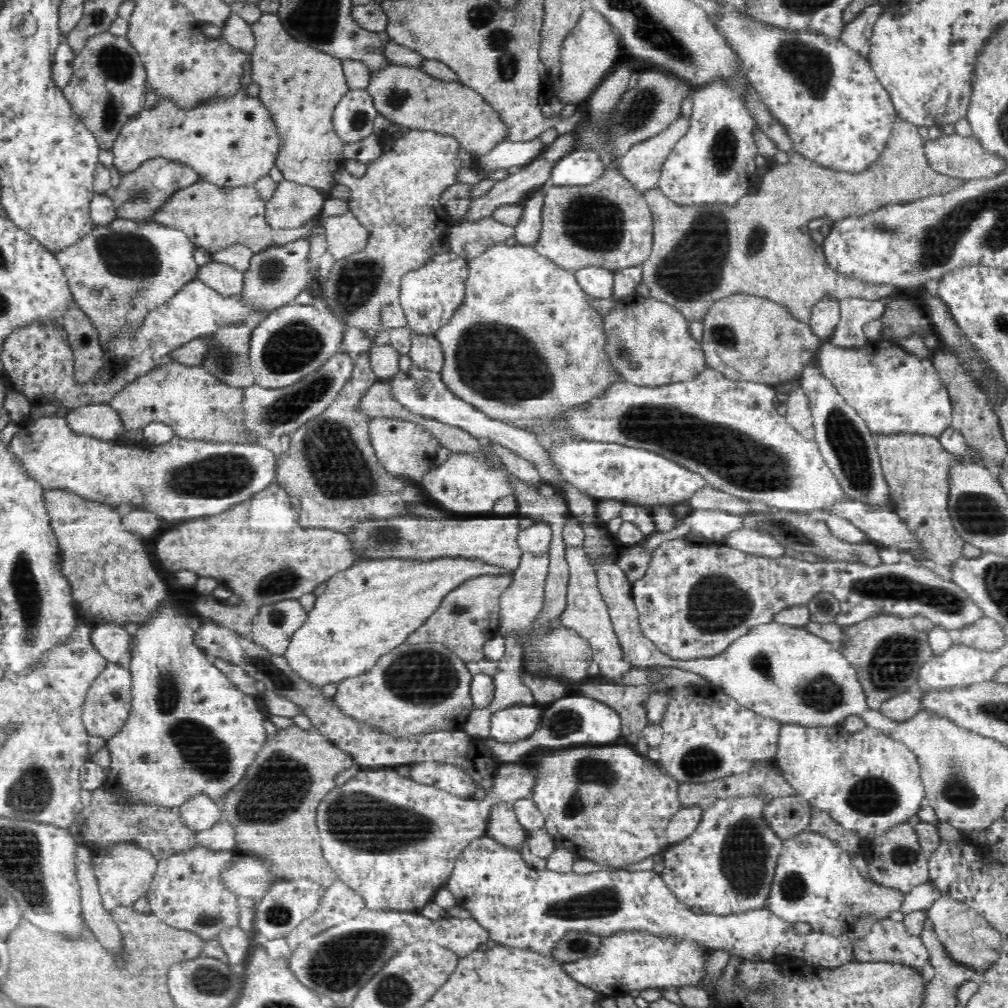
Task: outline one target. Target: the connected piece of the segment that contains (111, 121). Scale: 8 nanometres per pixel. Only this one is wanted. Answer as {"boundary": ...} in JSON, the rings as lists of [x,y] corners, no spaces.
{"boundary":[[[107,31],[90,37],[81,52],[76,54],[73,60],[73,78],[62,92],[75,116],[78,116],[79,120],[96,137],[98,146],[102,150],[111,150],[113,142],[118,138],[124,124],[130,118],[134,118],[139,111],[144,110],[147,86],[145,63],[142,62],[138,51],[125,36],[114,36]]]}

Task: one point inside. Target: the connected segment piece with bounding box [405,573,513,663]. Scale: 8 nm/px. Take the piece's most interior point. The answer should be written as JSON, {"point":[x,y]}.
{"point":[469,618]}

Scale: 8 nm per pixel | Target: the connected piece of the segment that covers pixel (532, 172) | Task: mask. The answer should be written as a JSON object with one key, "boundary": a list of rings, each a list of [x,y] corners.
{"boundary":[[[574,132],[558,135],[556,140],[549,147],[545,147],[529,165],[520,167],[518,172],[506,177],[504,181],[496,182],[494,188],[491,188],[484,196],[470,201],[469,212],[460,221],[453,221],[452,225],[454,223],[478,222],[478,220],[482,220],[482,218],[490,218],[492,212],[494,212],[493,210],[498,208],[498,206],[503,204],[518,204],[522,198],[526,198],[525,196],[528,192],[534,192],[536,188],[545,186],[545,184],[549,183],[553,166],[561,158],[564,158],[564,156],[574,151],[574,142]]]}

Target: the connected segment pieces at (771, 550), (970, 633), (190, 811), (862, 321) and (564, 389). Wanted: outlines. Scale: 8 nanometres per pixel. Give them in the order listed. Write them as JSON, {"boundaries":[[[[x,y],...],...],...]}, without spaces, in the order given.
{"boundaries":[[[[744,526],[733,530],[721,543],[731,548],[738,548],[744,554],[766,558],[785,556],[785,546],[782,546],[769,532],[762,532],[756,528]]],[[[982,617],[960,629],[959,642],[978,650],[992,651],[1006,642],[1002,627],[990,617]]],[[[197,794],[176,810],[182,822],[195,833],[210,828],[214,823],[222,820],[220,804],[214,802],[207,794]]],[[[844,298],[840,302],[841,317],[828,343],[844,349],[857,349],[868,342],[864,332],[867,322],[880,318],[885,304],[880,299],[866,301],[863,298]]],[[[504,242],[494,244],[494,247],[488,248],[480,256],[475,256],[467,260],[467,278],[466,278],[465,297],[459,307],[451,315],[450,320],[438,329],[434,336],[442,345],[442,354],[444,362],[440,376],[446,388],[454,393],[460,401],[466,402],[471,408],[478,409],[479,413],[486,414],[486,417],[492,418],[498,422],[504,422],[507,425],[518,427],[527,433],[535,434],[541,438],[542,444],[548,444],[548,447],[560,447],[566,442],[580,442],[582,438],[572,435],[566,429],[558,429],[558,424],[562,422],[564,416],[570,409],[579,407],[593,398],[599,397],[612,383],[621,380],[620,374],[613,369],[612,363],[606,353],[606,344],[608,337],[604,330],[604,319],[601,315],[588,304],[586,292],[582,290],[580,283],[577,281],[574,271],[564,270],[549,258],[540,255],[533,248],[521,248],[517,246],[508,246]]]]}

